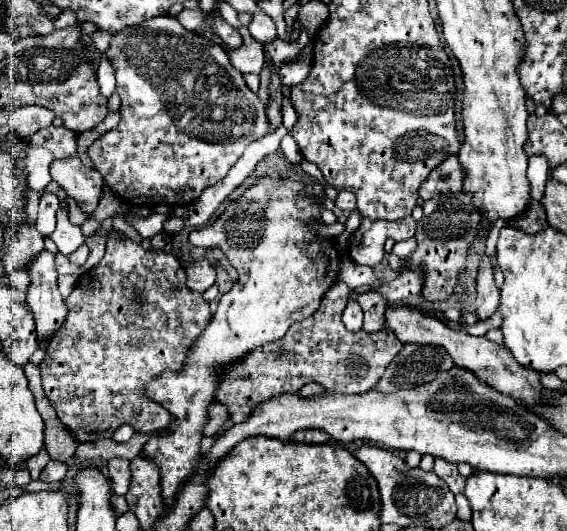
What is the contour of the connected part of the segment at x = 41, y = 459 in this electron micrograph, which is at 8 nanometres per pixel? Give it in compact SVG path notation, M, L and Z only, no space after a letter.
M43 448L37 456L31 456L31 458L27 460L27 466L29 466L29 472L31 472L31 478L33 478L33 480L37 480L41 468L43 468L47 462L49 462L49 454L47 454L45 448Z

